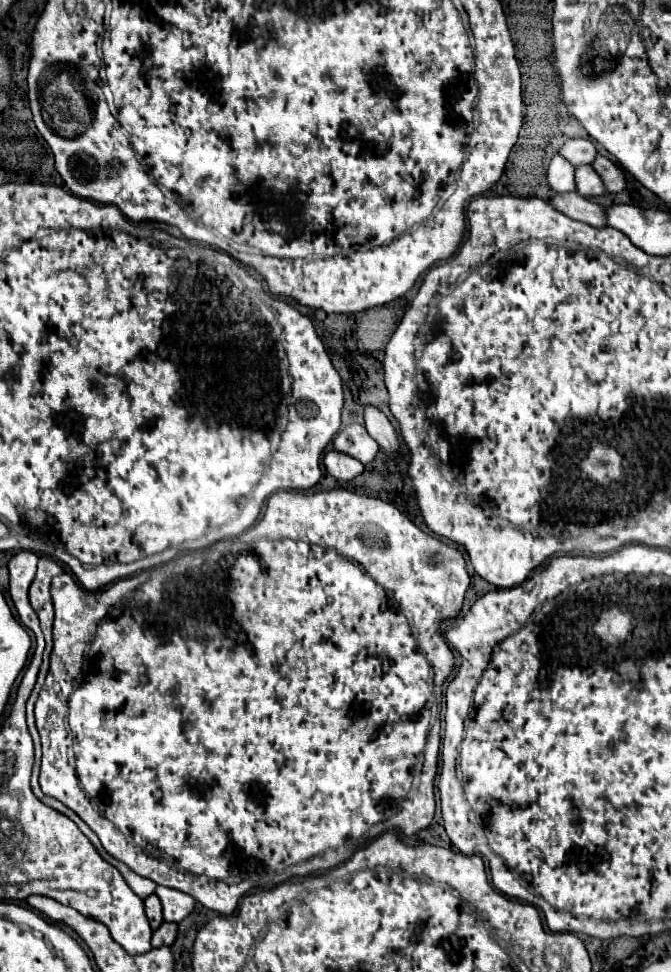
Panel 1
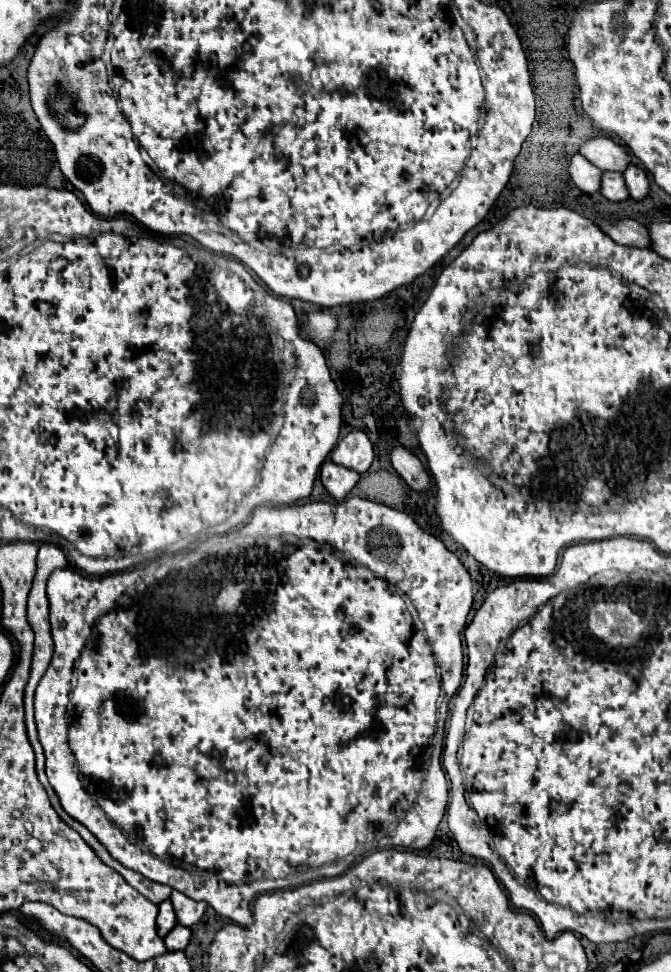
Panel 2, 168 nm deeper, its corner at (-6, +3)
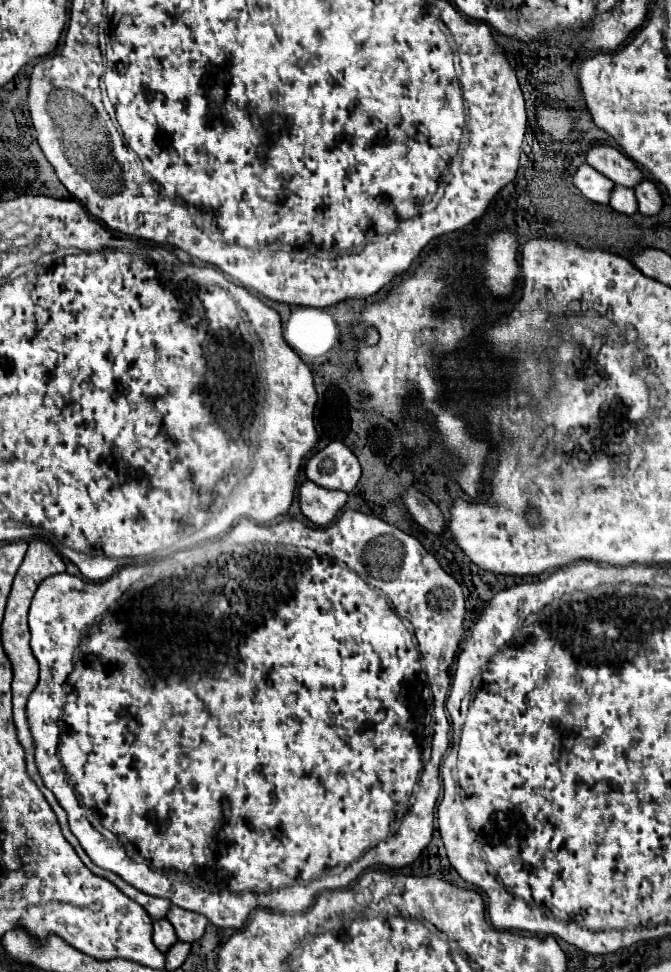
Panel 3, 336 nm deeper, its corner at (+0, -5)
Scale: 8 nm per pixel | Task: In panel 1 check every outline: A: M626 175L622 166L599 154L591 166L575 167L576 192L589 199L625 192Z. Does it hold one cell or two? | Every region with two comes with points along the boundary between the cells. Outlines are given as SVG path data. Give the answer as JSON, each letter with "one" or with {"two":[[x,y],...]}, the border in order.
{"A":{"two":[[590,166],[595,170],[608,192]]}}

